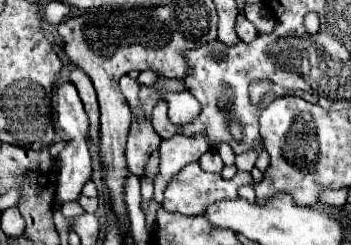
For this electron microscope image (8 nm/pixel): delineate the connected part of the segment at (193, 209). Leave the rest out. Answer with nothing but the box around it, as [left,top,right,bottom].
[163,164,253,216]

